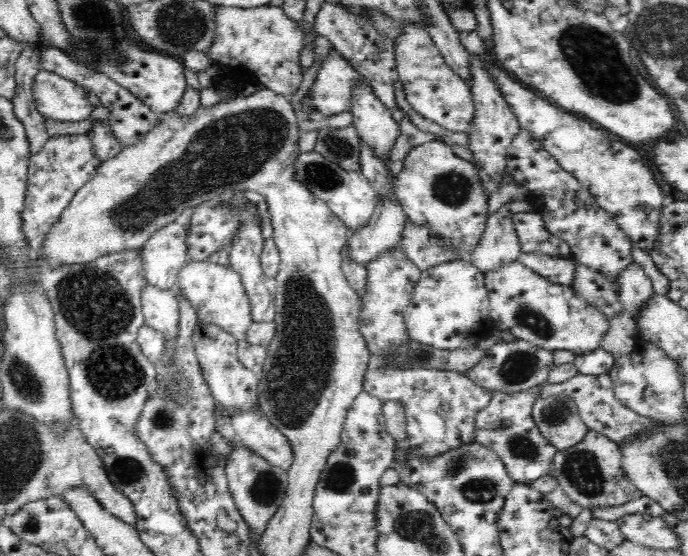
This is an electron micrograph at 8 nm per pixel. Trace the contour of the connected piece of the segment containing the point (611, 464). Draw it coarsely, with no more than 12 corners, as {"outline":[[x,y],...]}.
{"outline":[[594,430],[557,451],[552,472],[584,508],[643,496],[619,444]]}

